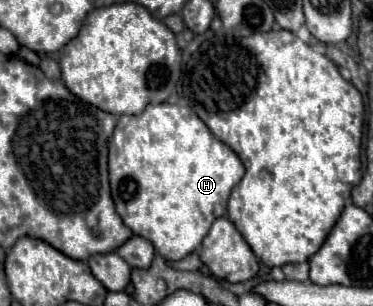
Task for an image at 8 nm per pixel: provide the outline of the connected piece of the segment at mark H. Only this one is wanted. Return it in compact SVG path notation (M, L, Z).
M149 104L137 116L119 116L109 142L109 180L117 214L133 234L153 242L165 260L181 260L201 246L211 224L227 214L231 190L241 182L245 168L239 156L217 140L191 108Z

